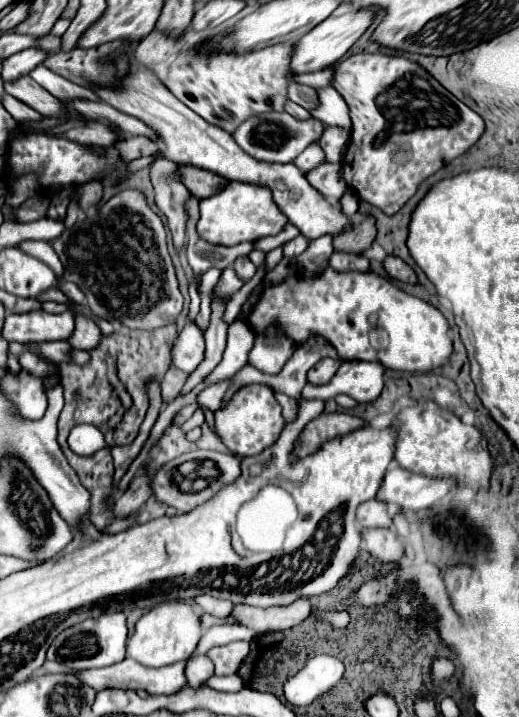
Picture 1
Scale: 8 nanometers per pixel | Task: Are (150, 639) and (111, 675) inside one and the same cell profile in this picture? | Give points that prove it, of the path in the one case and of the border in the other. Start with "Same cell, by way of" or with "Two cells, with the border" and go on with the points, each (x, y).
Two cells, with the border (127, 657), (132, 657), (140, 662), (140, 664), (150, 668), (161, 668), (162, 666), (172, 665), (187, 659)

